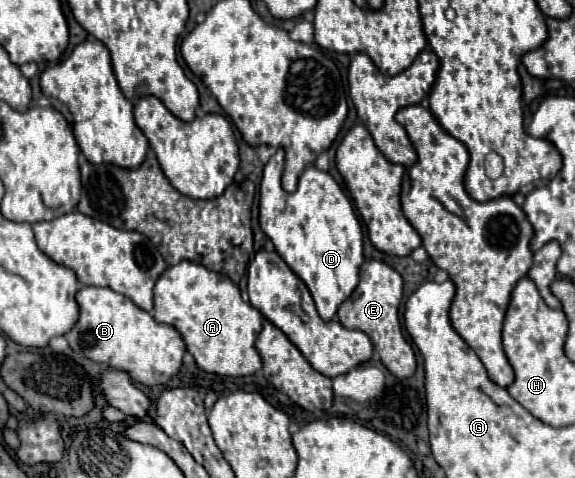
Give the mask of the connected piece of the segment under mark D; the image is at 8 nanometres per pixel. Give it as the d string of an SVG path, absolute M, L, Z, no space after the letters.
M278 148L264 165L260 183L260 227L272 239L288 267L308 285L320 317L330 321L338 305L348 299L358 285L358 271L364 261L362 227L338 181L314 165L300 175L298 189L286 193L280 185L284 159L284 150Z

